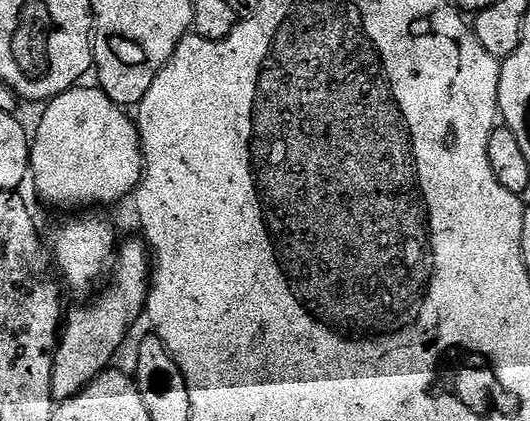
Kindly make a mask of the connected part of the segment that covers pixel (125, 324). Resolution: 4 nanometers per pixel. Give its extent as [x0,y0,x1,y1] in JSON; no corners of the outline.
[51,238,153,404]

